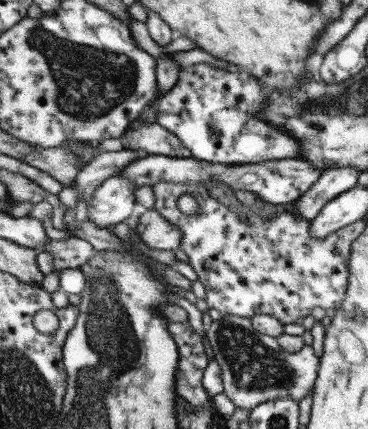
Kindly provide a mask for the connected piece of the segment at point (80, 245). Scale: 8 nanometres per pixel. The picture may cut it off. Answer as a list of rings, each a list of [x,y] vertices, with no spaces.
[[[72,236],[64,240],[48,240],[46,250],[52,258],[52,272],[64,269],[80,269],[90,258],[95,257],[95,248],[84,238]]]

